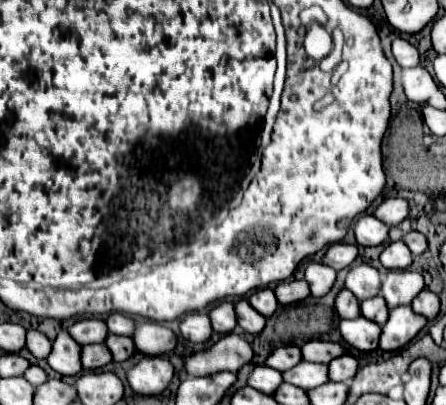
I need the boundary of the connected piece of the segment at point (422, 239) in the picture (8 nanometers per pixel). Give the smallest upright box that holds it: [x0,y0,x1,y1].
[405,231,427,255]

